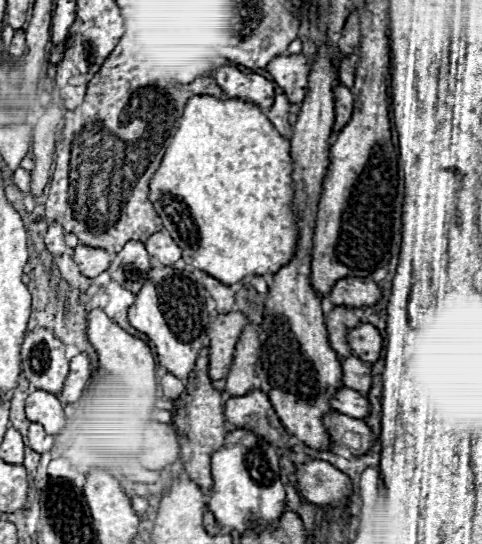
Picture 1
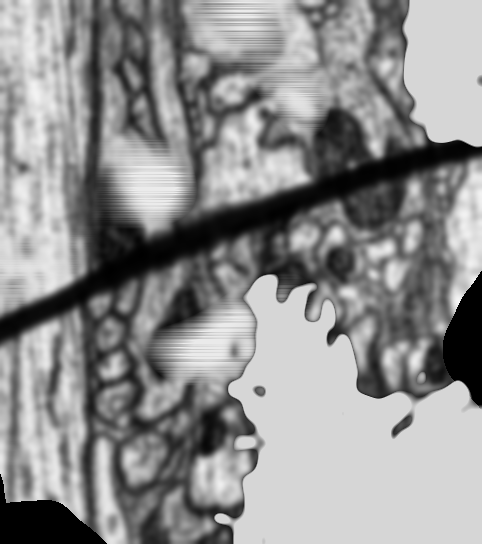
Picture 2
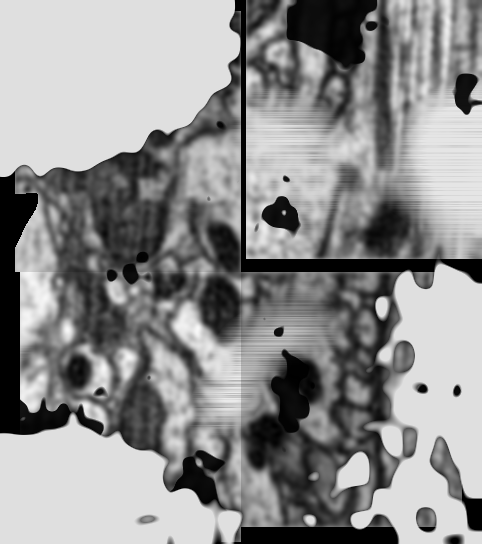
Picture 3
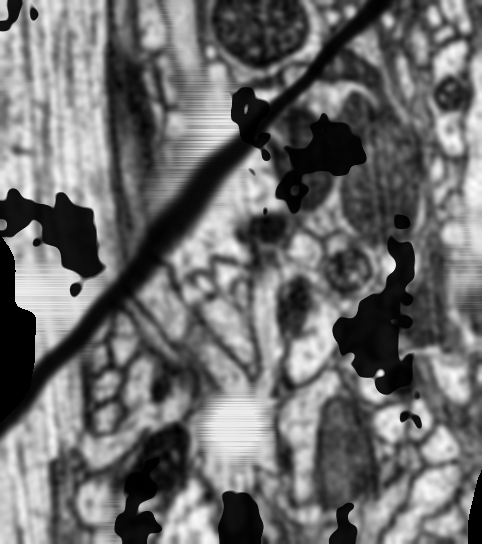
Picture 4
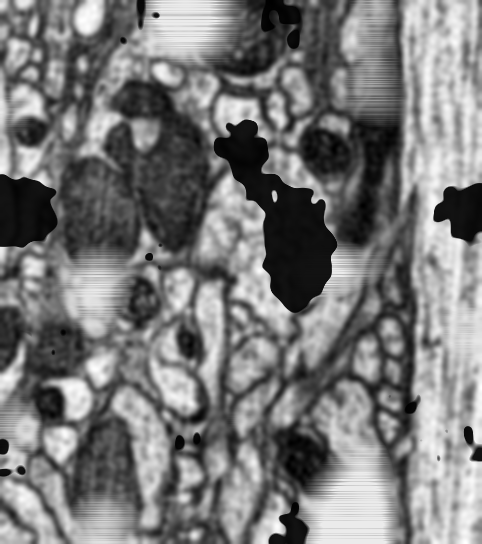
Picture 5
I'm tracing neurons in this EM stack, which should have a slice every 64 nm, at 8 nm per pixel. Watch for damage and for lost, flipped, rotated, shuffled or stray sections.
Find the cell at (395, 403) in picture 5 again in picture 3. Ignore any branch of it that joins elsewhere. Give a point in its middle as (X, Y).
(358, 392)

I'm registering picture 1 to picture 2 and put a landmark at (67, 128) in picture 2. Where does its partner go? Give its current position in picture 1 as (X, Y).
(420, 122)

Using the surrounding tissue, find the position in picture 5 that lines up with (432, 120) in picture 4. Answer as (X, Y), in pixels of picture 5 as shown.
(42, 154)

